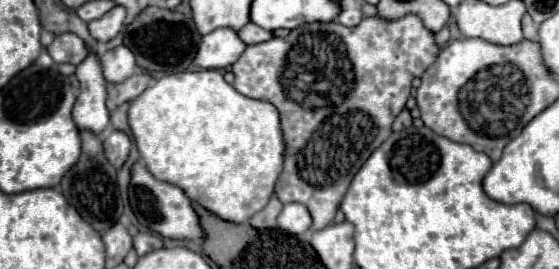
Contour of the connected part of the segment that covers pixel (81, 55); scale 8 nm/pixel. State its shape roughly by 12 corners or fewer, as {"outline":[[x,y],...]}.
{"outline":[[73,33],[55,37],[47,51],[55,63],[79,65],[89,49]]}

